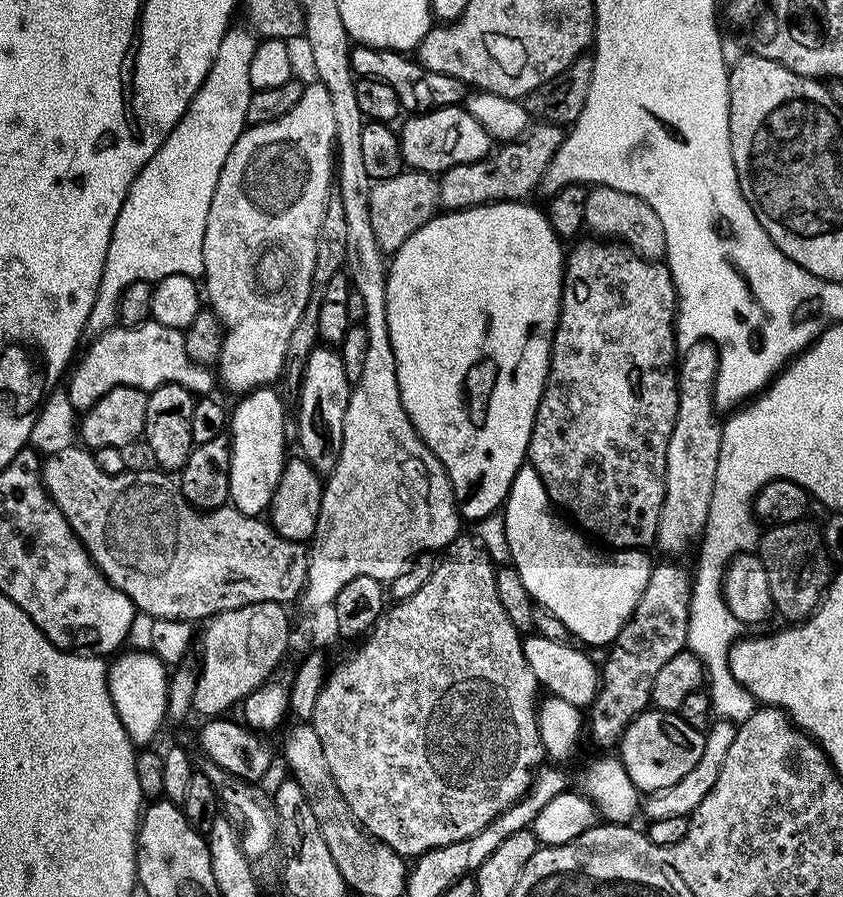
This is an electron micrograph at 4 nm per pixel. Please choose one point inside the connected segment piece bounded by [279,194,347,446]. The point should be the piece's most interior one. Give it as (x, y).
(330, 247)

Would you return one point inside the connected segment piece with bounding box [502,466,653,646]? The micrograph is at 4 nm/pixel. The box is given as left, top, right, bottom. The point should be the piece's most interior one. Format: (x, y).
(592, 594)

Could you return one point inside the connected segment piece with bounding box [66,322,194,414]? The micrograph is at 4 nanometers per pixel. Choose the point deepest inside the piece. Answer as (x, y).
(151, 351)

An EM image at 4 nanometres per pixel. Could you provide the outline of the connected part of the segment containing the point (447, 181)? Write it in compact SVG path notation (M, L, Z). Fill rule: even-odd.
M536 122L518 140L510 140L493 147L478 162L462 162L439 173L441 209L460 212L464 208L477 208L479 204L511 204L529 199L531 192L540 187L546 166L558 154L565 129L559 124Z

